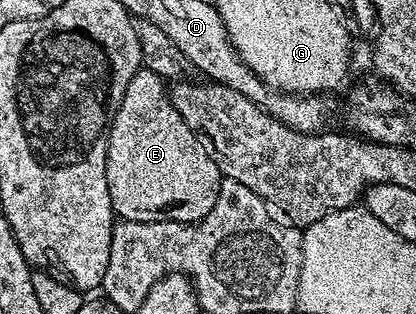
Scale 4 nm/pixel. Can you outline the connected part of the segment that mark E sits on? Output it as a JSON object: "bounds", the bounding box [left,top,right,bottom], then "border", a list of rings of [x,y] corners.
{"bounds":[106,69,224,223],"border":[[[145,69],[128,81],[124,101],[110,122],[106,176],[115,216],[137,223],[198,222],[216,205],[224,178],[210,148],[176,113],[167,80]]]}

